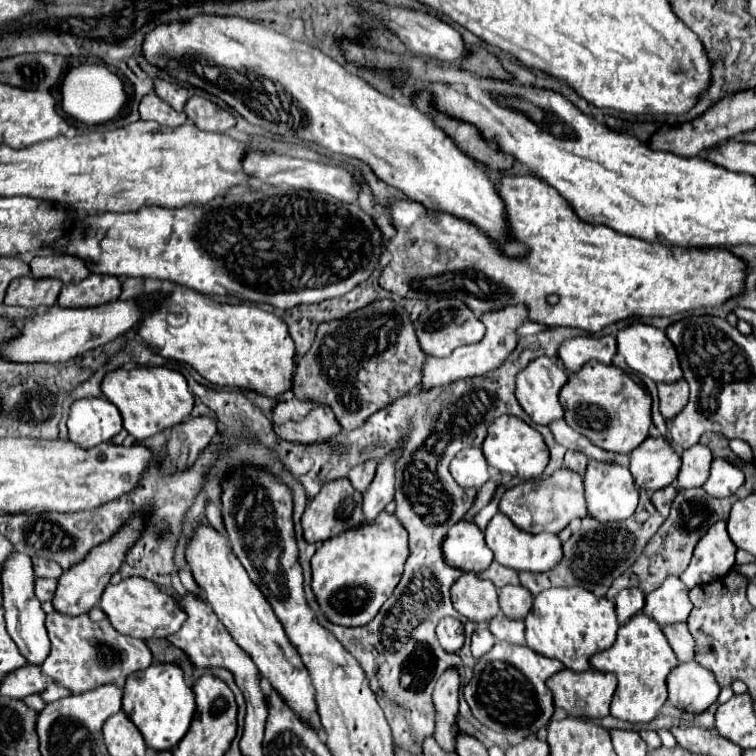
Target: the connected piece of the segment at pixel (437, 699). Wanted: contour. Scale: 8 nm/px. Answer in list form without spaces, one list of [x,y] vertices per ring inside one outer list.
[[[449,669],[439,677],[437,687],[433,691],[433,703],[437,709],[437,729],[433,737],[445,751],[455,751],[453,739],[457,733],[455,715],[459,711],[459,703],[457,703],[459,687],[461,687],[459,673],[455,669]]]

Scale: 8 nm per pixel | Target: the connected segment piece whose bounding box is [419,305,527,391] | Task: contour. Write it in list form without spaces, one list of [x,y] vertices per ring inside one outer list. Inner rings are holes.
[[[517,305],[517,307],[507,307],[503,311],[493,311],[481,317],[481,321],[487,327],[485,337],[475,343],[475,345],[467,345],[467,347],[459,347],[453,355],[449,355],[447,359],[435,359],[435,357],[427,357],[427,361],[423,363],[423,379],[419,389],[421,391],[429,391],[433,387],[443,387],[449,385],[453,381],[459,379],[467,379],[467,377],[477,377],[477,375],[485,375],[493,369],[497,369],[497,365],[501,365],[501,361],[505,361],[505,357],[509,355],[509,349],[513,349],[513,345],[517,345],[517,335],[515,329],[527,321],[527,309]]]

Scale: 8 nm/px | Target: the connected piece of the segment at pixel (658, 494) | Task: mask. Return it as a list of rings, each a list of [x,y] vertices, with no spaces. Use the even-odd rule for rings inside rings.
[[[673,485],[663,487],[663,489],[659,489],[659,491],[655,491],[655,493],[651,495],[651,501],[653,501],[655,509],[657,509],[663,517],[667,517],[667,515],[669,515],[669,507],[671,507],[671,503],[673,503],[675,495],[677,495],[677,489],[675,489]]]

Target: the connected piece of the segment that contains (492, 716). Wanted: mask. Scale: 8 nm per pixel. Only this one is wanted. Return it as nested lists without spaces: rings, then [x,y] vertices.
[[[497,641],[495,647],[475,663],[473,677],[463,689],[463,695],[473,715],[483,725],[505,735],[517,733],[529,737],[535,735],[539,729],[547,727],[553,715],[553,699],[545,681],[547,677],[551,677],[561,669],[563,669],[561,661],[543,657],[533,649],[529,649],[527,645]]]

